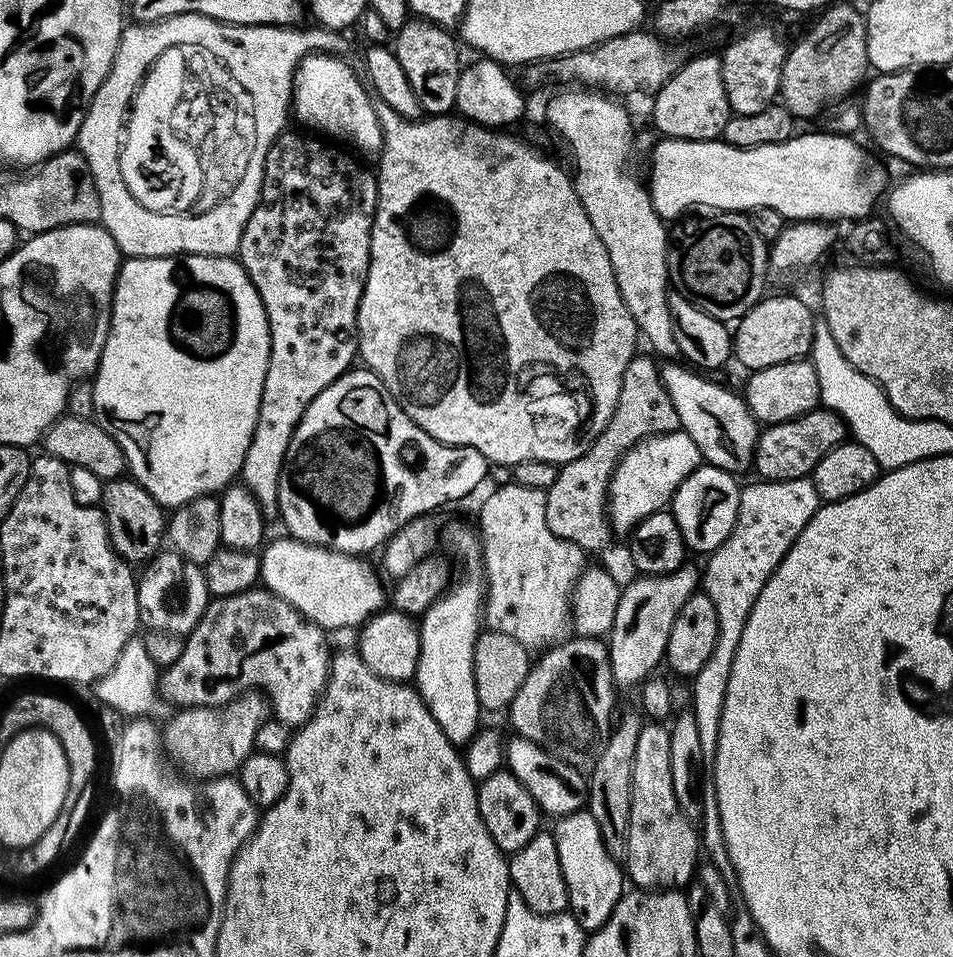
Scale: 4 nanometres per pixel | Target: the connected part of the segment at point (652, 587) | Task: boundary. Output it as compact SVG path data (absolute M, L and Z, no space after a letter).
M691 566L674 570L661 576L635 577L629 584L620 589L618 611L614 614L612 631L606 637L608 660L612 663L612 682L617 689L635 689L644 683L649 676L661 667L666 650L666 641L670 638L670 626L674 626L674 618L678 618L678 610L698 591L702 584L702 576Z

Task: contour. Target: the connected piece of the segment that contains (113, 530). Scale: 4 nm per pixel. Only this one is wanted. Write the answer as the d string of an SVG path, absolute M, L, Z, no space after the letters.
M121 478L109 480L99 502L106 522L112 549L129 562L147 562L161 551L166 536L166 512L137 480Z

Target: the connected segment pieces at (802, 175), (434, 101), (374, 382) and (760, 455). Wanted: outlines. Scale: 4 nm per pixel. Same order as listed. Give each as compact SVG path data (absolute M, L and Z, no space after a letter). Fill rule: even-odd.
M829 130L822 132L804 132L794 134L788 140L780 144L763 144L753 148L737 148L735 144L729 144L723 139L714 140L673 140L671 138L661 139L660 145L656 148L656 153L652 156L652 184L650 183L650 195L656 211L660 213L665 221L671 222L675 216L683 214L687 208L704 208L700 210L715 210L716 212L739 212L747 214L753 208L769 208L778 210L778 214L784 216L785 221L825 221L839 222L838 220L848 220L855 222L871 217L873 215L872 207L876 204L876 199L883 197L886 192L884 188L884 172L880 168L871 168L868 165L868 156L855 144L851 135L836 135Z
M410 18L395 33L394 51L414 98L418 98L421 113L428 116L442 116L451 113L458 98L458 82L462 79L460 48L457 37L441 24L432 24L428 20ZM456 40L457 44L456 45Z
M356 366L347 372L343 372L335 382L326 386L326 390L322 390L322 394L318 394L318 398L314 398L314 402L310 402L306 414L302 414L302 418L294 430L294 438L290 438L290 446L286 450L286 458L280 475L280 485L278 486L279 519L284 520L285 526L292 531L289 533L295 539L305 540L308 544L322 544L326 548L333 548L336 552L347 552L350 556L360 556L361 554L368 554L364 552L372 551L375 553L377 549L387 544L398 529L406 526L406 522L410 522L419 516L435 513L440 510L436 508L442 507L443 504L452 504L455 500L470 495L487 478L488 471L490 471L489 462L482 454L478 454L478 450L443 444L430 434L426 434L426 430L419 428L404 413L402 406L390 394L390 390L386 390L383 382L369 368Z
M817 406L805 416L767 425L759 433L754 457L754 472L760 480L803 480L811 477L819 462L830 450L845 443L846 425L837 412Z

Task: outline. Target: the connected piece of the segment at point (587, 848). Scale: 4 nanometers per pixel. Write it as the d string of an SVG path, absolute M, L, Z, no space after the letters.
M587 810L561 816L555 824L554 835L558 846L558 862L562 862L562 878L566 878L566 890L568 891L568 912L576 919L578 926L584 928L585 933L597 932L610 918L614 906L618 906L620 897L626 891L625 869L606 850L602 842L602 830L598 830L598 822L594 822L594 818Z

